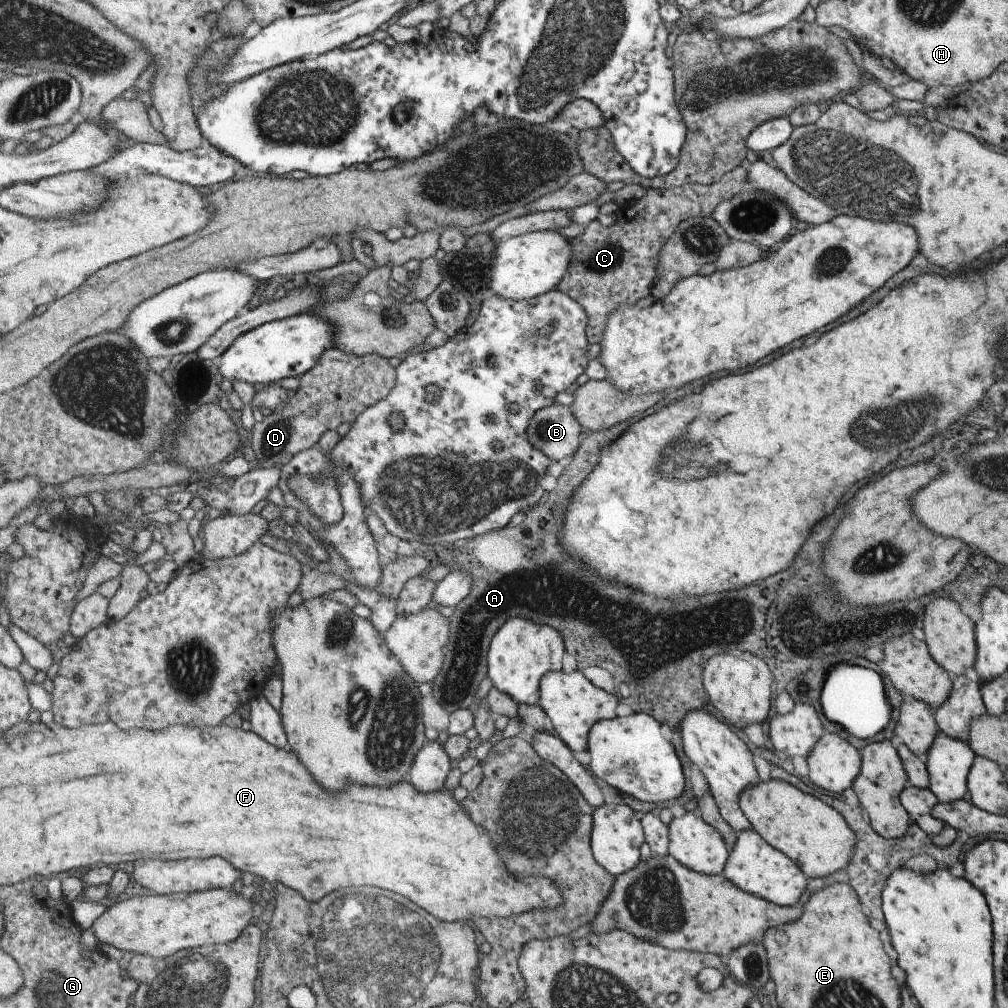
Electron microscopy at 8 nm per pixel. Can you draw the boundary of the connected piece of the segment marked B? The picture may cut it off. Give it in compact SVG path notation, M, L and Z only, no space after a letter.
M555 403L537 411L529 425L528 435L530 441L545 454L548 454L549 458L552 458L555 462L569 456L569 454L575 454L578 449L577 436L579 436L581 429L583 429L583 426L574 415L571 406Z

